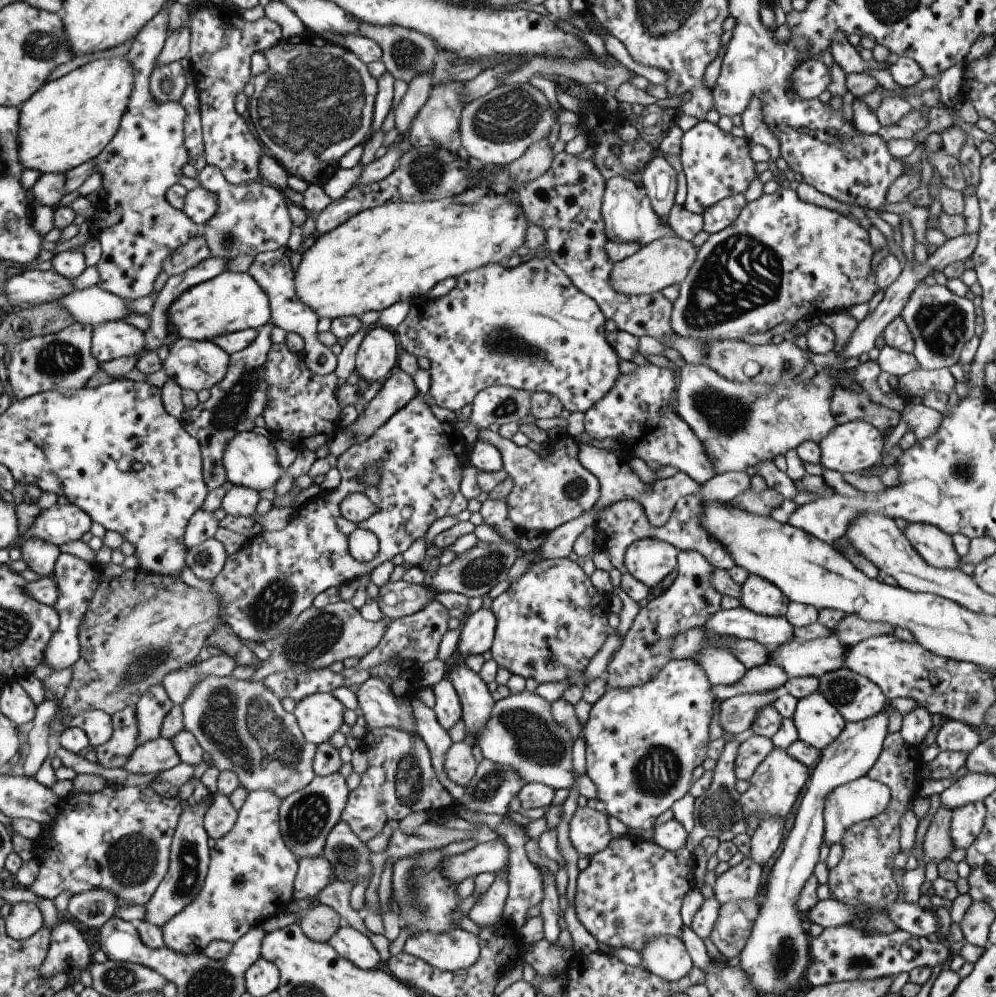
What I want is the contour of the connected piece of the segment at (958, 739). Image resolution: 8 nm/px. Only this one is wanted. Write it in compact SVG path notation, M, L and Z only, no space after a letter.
M946 719L939 726L934 740L941 751L971 752L979 744L979 738L970 726L965 723Z

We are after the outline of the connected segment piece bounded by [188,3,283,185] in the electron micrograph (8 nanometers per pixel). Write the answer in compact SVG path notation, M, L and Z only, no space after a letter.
M205 3L197 8L192 15L189 14L189 73L197 90L205 162L217 167L229 184L259 180L257 160L266 150L257 143L245 120L235 112L234 100L242 92L243 86L251 82L249 56L253 52L262 53L281 41L280 26L265 15L255 21L245 21L237 11L224 3L219 6Z

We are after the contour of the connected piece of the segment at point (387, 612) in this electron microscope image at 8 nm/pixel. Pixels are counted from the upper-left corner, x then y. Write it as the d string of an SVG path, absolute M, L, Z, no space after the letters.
M401 579L381 585L376 601L383 616L392 621L421 610L427 603L433 601L435 594L438 592L428 589L423 582L414 584Z

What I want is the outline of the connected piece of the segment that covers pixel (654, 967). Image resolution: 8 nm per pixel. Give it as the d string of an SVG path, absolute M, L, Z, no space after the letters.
M655 935L640 948L641 966L660 979L674 981L693 966L683 943L674 936Z

